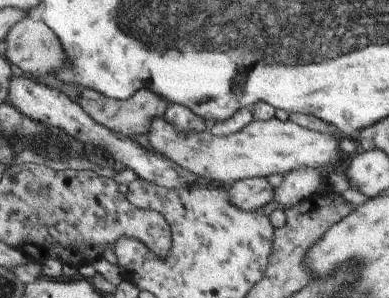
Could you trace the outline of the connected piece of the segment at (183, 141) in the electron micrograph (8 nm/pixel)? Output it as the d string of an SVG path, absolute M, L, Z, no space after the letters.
M154 116L145 133L150 150L168 158L177 166L190 170L195 176L210 179L216 186L234 183L244 178L266 177L274 173L288 173L299 167L318 171L333 169L337 163L337 139L332 130L318 133L303 128L290 120L281 121L272 116L267 120L253 119L240 131L228 135L214 135L209 129L201 132L183 132L174 129L162 116Z

